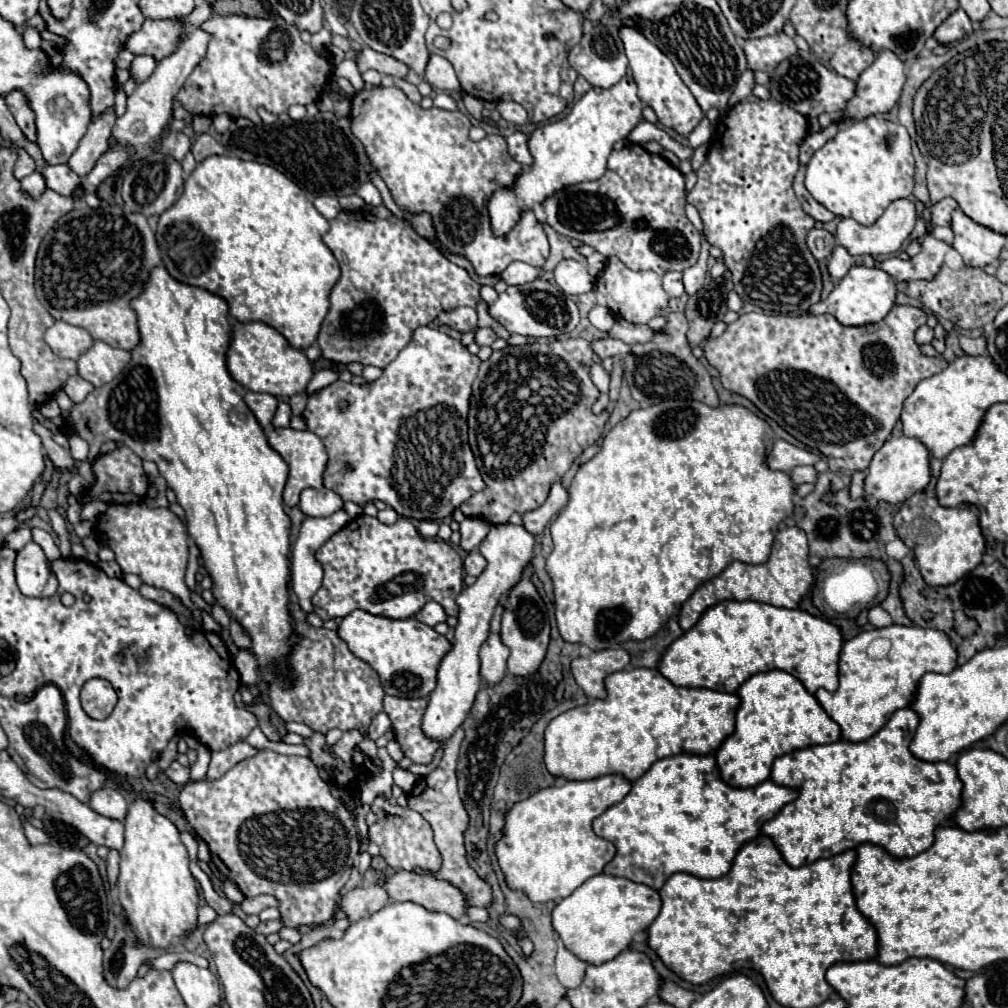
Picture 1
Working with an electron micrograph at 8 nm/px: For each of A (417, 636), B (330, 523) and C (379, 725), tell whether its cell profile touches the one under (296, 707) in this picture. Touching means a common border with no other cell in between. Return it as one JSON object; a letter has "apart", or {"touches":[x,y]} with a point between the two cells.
{"A":{"touches":[362,659]},"B":{"touches":[301,608]},"C":{"touches":[373,717]}}

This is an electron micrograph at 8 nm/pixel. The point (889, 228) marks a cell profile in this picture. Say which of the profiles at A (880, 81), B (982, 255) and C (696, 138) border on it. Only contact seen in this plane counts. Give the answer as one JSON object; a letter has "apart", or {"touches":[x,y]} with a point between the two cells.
{"A":"apart","B":"apart","C":"apart"}

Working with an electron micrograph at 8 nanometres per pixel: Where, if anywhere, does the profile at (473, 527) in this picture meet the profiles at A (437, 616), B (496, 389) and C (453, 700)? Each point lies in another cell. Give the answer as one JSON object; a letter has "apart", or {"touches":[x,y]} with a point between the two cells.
{"A":"apart","B":{"touches":[481,518]},"C":{"touches":[485,537]}}

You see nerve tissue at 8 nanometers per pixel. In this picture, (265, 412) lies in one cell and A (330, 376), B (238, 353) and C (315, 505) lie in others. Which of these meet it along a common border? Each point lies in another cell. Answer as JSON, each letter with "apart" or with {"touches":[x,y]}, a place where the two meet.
{"A":"apart","B":{"touches":[264,392]},"C":"apart"}

